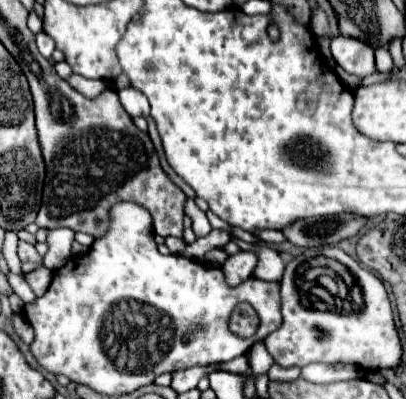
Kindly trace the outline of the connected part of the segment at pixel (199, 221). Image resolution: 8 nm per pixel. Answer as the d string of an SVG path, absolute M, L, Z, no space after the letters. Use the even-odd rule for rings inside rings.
M187 198L187 202L185 202L185 214L193 220L193 232L195 232L199 238L201 238L201 236L207 236L207 232L211 232L211 224L209 224L205 212L201 212L191 198Z

